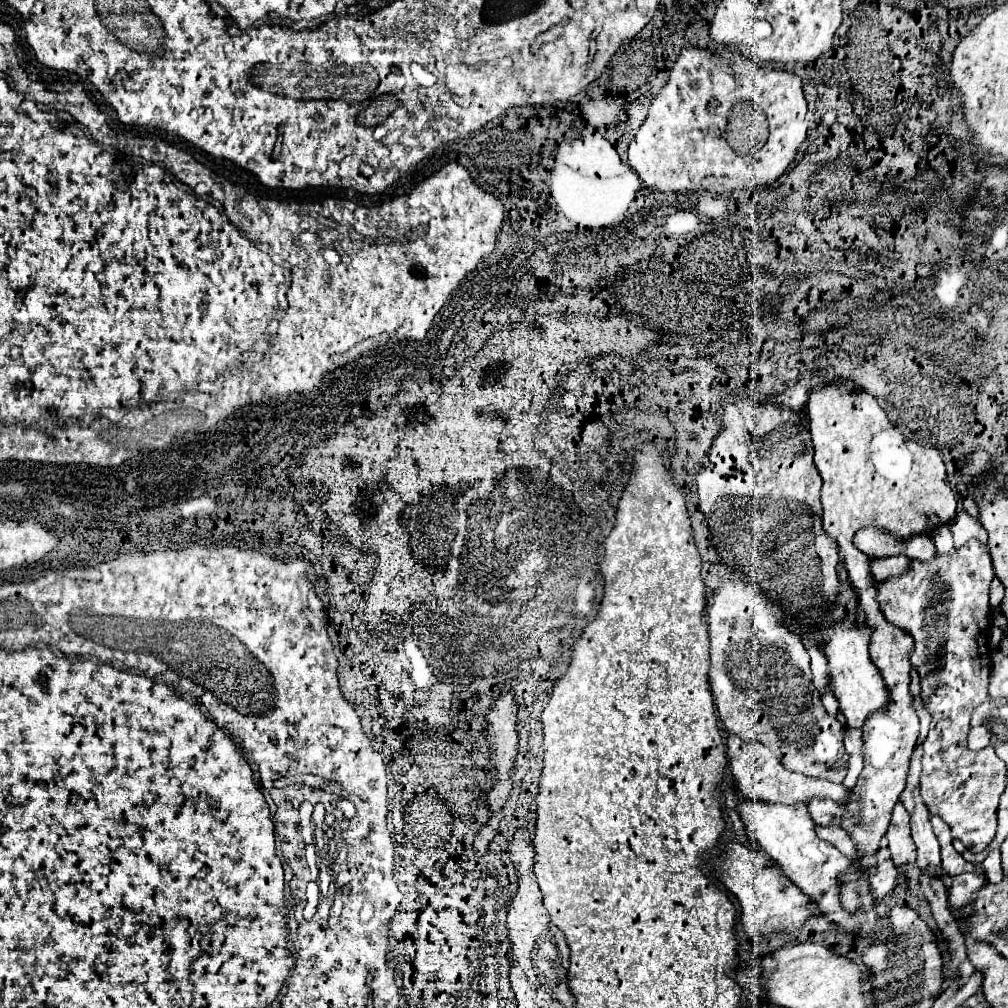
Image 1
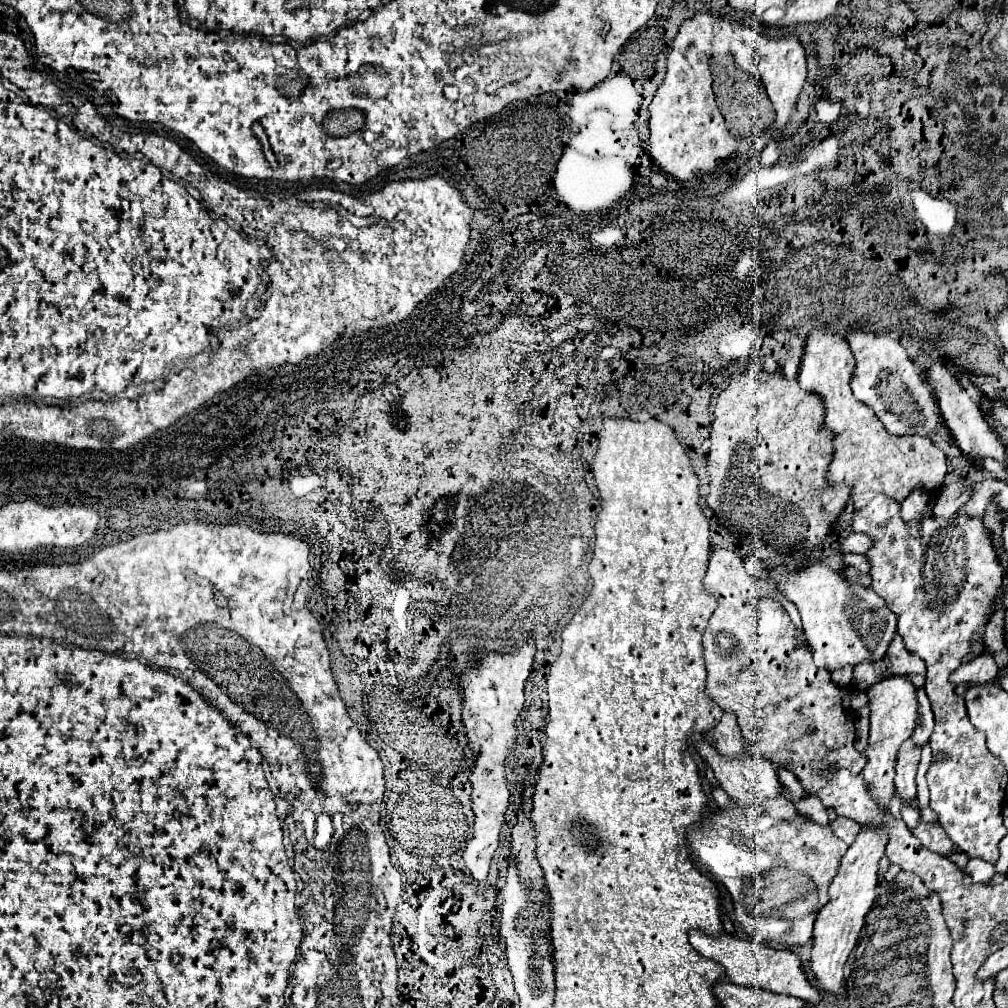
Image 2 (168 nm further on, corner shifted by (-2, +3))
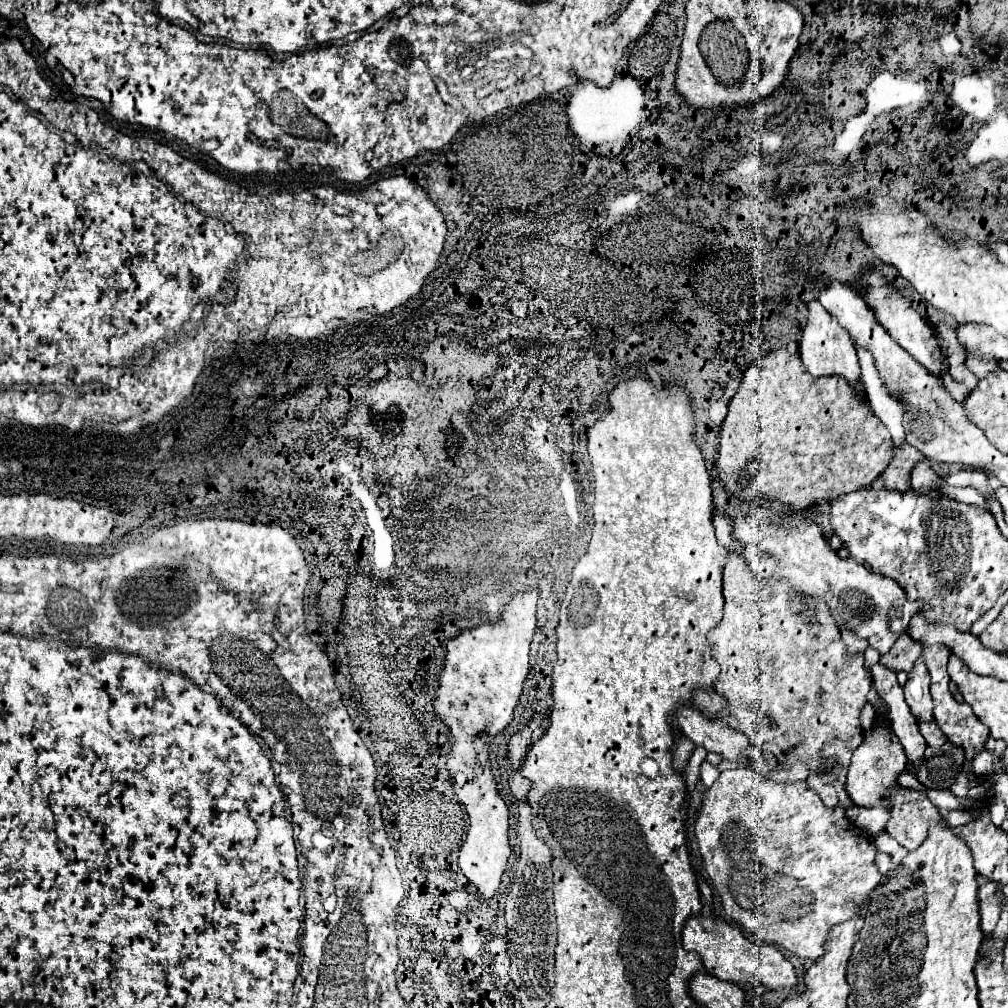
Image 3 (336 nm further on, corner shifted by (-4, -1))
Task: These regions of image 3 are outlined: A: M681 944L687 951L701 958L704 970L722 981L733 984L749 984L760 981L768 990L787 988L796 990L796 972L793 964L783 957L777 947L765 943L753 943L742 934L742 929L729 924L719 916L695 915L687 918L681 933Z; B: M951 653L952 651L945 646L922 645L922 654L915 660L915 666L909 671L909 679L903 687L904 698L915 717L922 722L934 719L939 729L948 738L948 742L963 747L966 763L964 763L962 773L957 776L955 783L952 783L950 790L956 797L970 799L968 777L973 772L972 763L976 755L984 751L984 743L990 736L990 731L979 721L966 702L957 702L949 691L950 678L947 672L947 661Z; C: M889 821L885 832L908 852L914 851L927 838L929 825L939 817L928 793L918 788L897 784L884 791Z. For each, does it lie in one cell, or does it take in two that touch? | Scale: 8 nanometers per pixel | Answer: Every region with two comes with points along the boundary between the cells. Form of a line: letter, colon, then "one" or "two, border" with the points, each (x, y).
A: one
B: two, border (921, 654), (930, 677), (929, 691), (933, 704), (932, 716), (934, 718)
C: one

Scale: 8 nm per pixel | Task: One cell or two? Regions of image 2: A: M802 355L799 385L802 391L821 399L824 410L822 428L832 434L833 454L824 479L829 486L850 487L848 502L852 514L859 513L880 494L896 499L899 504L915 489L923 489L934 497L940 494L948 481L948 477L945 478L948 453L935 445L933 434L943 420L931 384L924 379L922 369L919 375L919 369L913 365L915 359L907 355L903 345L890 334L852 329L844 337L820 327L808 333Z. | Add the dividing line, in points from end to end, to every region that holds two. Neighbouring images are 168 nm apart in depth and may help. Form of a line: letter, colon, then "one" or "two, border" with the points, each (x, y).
A: two, border (845, 337), (855, 361), (849, 384), (852, 394), (862, 400), (890, 432), (932, 438)

